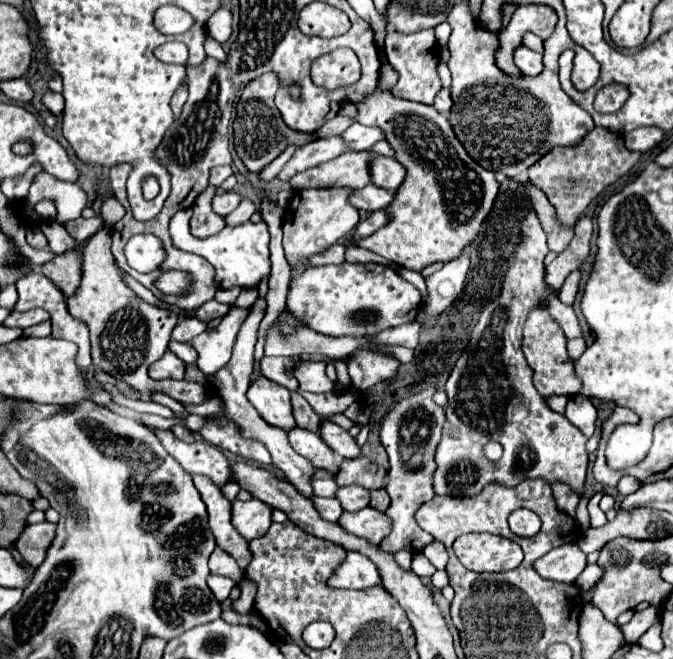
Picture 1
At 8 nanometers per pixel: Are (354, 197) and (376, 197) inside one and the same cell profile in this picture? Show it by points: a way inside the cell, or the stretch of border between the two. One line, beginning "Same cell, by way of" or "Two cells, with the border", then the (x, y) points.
Same cell, by way of (365, 193)

